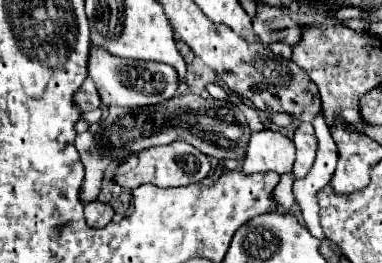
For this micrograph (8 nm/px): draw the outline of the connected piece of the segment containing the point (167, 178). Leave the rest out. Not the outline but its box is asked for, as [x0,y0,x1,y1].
[115,142,211,188]

